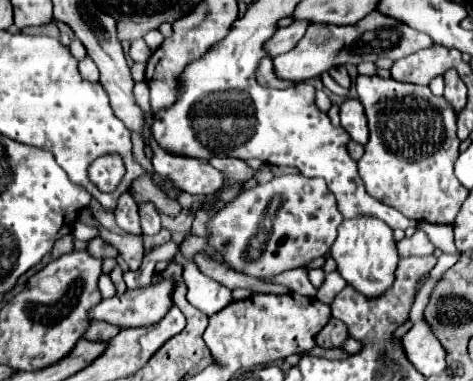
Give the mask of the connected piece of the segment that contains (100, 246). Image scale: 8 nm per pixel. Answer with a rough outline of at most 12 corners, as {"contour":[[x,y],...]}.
{"contour":[[101,237],[89,241],[87,249],[93,257],[117,257],[113,245]]}

